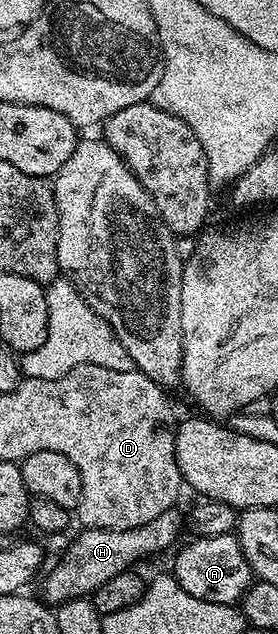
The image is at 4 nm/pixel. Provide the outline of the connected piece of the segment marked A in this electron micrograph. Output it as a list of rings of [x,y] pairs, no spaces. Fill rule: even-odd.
[[[232,532],[206,538],[197,536],[192,540],[194,542],[187,543],[173,558],[171,573],[179,588],[195,596],[195,600],[207,600],[207,604],[237,606],[255,581],[254,572],[249,567],[238,535]]]

